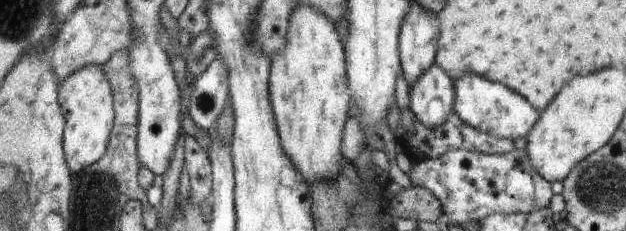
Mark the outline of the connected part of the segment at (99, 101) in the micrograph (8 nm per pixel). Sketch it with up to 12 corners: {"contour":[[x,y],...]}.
{"contour":[[102,66],[72,72],[60,87],[74,174],[108,150],[115,121]]}

